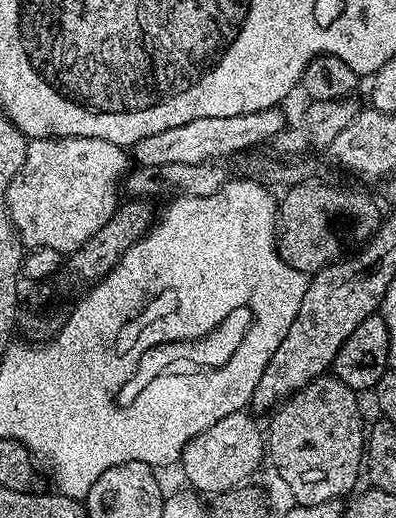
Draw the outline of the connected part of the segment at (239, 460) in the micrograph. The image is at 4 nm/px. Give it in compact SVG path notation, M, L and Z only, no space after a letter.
M239 412L237 414L233 414L232 416L224 416L224 420L216 420L216 424L212 424L212 428L208 428L204 432L200 432L200 436L196 436L194 439L189 442L189 444L184 447L182 450L182 456L180 459L180 467L182 466L182 474L187 478L189 485L193 487L193 489L197 490L199 494L203 496L213 496L215 494L227 494L230 490L237 490L239 488L245 487L247 485L246 482L250 477L253 476L254 473L258 470L258 465L261 464L262 458L264 462L264 430L257 426L256 423L253 422L252 419L249 418L249 413Z

